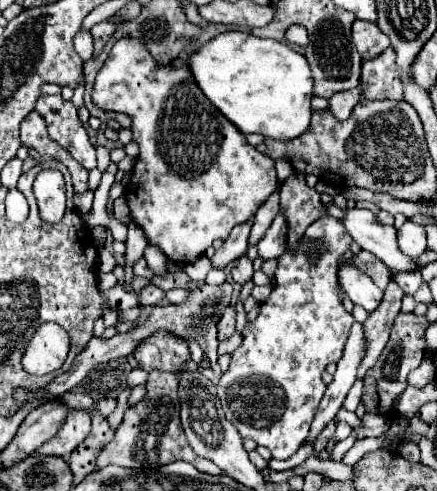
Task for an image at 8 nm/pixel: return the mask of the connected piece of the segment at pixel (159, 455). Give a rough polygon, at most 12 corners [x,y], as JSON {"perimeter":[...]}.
{"perimeter":[[149,373],[145,399],[125,411],[97,457],[133,469],[183,459],[223,473],[197,457],[179,421],[177,385]]}

